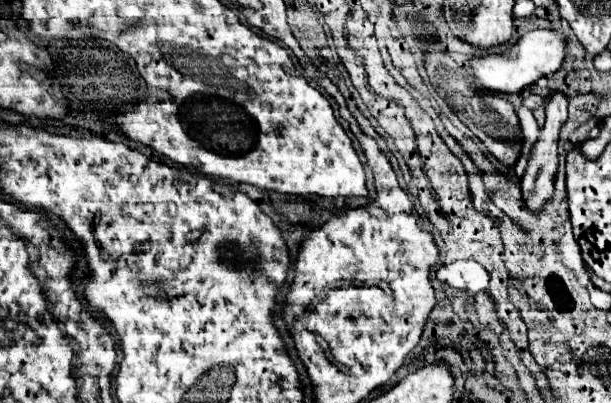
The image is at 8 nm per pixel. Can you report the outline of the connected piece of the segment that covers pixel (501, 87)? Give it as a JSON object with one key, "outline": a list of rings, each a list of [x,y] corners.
{"outline":[[[532,30],[526,32],[508,54],[490,54],[484,58],[472,58],[470,66],[476,82],[496,94],[514,94],[532,86],[538,78],[560,70],[566,58],[566,36],[556,30]]]}

